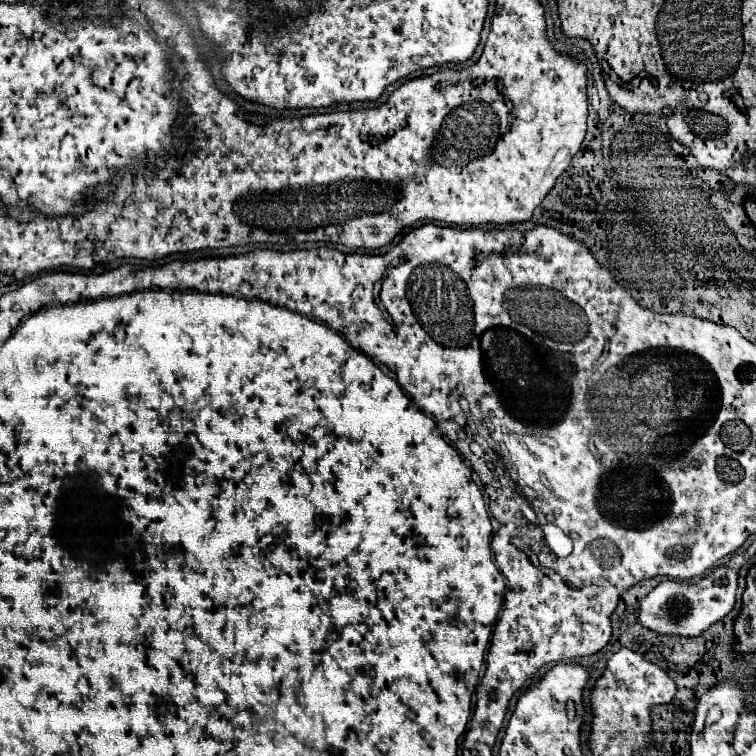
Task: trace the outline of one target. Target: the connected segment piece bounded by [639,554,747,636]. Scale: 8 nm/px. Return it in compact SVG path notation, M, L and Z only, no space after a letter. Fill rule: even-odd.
M745 554L733 556L727 564L715 568L711 574L707 574L699 582L661 582L651 594L647 594L641 600L641 612L639 622L655 630L659 634L671 634L671 636L699 636L703 630L707 630L717 620L725 618L733 606L737 596L737 580L739 570L747 562Z

